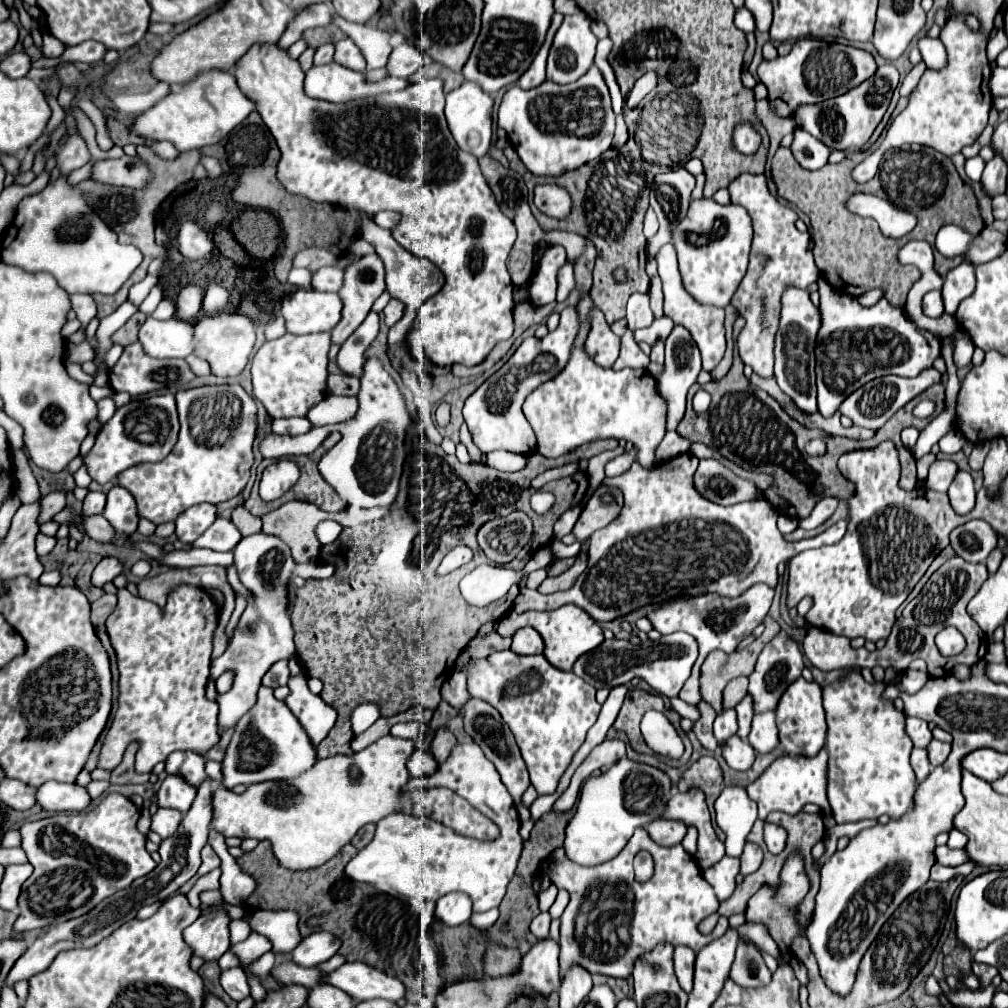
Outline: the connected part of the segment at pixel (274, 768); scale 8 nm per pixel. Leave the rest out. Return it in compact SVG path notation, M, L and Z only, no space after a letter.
M261 686L253 708L237 722L233 738L223 758L223 780L221 786L231 790L237 784L255 784L263 780L289 780L301 770L307 770L317 762L315 746L309 742L301 724L285 702L273 696L273 688Z

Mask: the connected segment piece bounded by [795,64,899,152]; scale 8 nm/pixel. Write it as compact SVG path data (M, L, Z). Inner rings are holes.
M883 64L877 68L877 72L869 80L861 82L857 88L849 90L847 94L831 98L829 102L823 102L821 106L803 106L795 114L797 128L807 130L811 136L821 140L831 150L843 150L843 152L861 150L863 144L871 138L877 124L881 122L885 110L889 108L897 82L899 82L897 68L893 64Z

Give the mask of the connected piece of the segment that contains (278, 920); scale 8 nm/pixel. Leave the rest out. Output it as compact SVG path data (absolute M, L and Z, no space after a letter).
M259 910L253 916L249 916L249 924L253 932L259 932L265 938L269 938L275 954L289 954L293 946L297 946L301 938L297 930L297 922L299 916L291 910L281 910L281 912Z

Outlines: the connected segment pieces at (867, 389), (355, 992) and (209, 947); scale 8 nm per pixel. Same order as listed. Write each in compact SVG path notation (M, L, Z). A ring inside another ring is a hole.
M925 368L919 376L915 378L901 378L901 376L883 376L883 378L875 378L873 382L867 382L865 386L857 388L855 392L851 392L843 404L839 406L839 412L847 418L853 420L855 426L863 426L863 428L871 428L871 430L879 430L899 408L903 408L909 400L913 400L915 396L919 396L923 390L927 390L929 386L941 382L941 374L935 368Z
M347 962L335 972L325 974L321 980L325 984L341 988L357 1002L373 998L385 998L397 1002L399 998L405 996L405 986L397 978L387 976L361 962Z
M211 912L205 918L199 918L195 924L183 930L183 940L191 948L193 956L203 958L205 962L219 960L229 950L229 922L231 918L225 912Z

